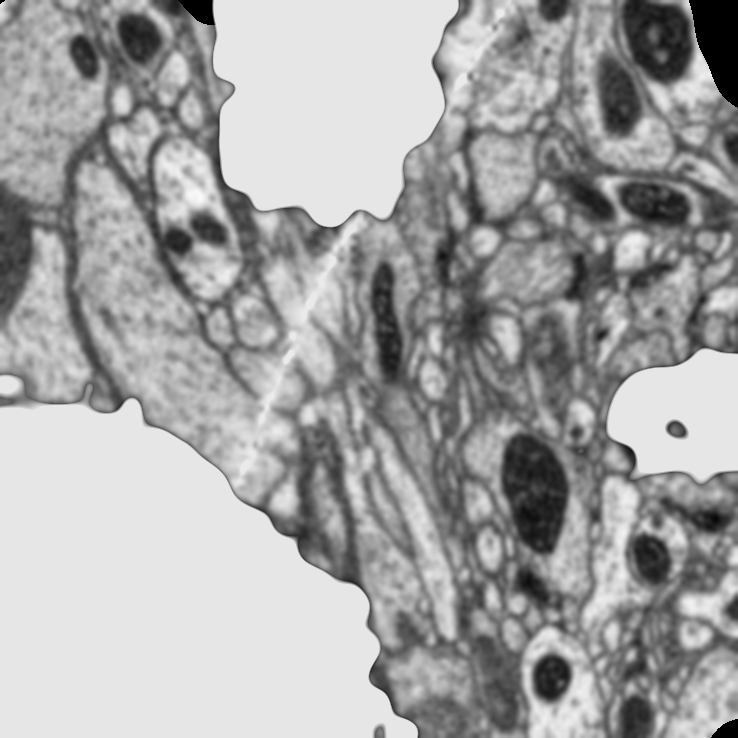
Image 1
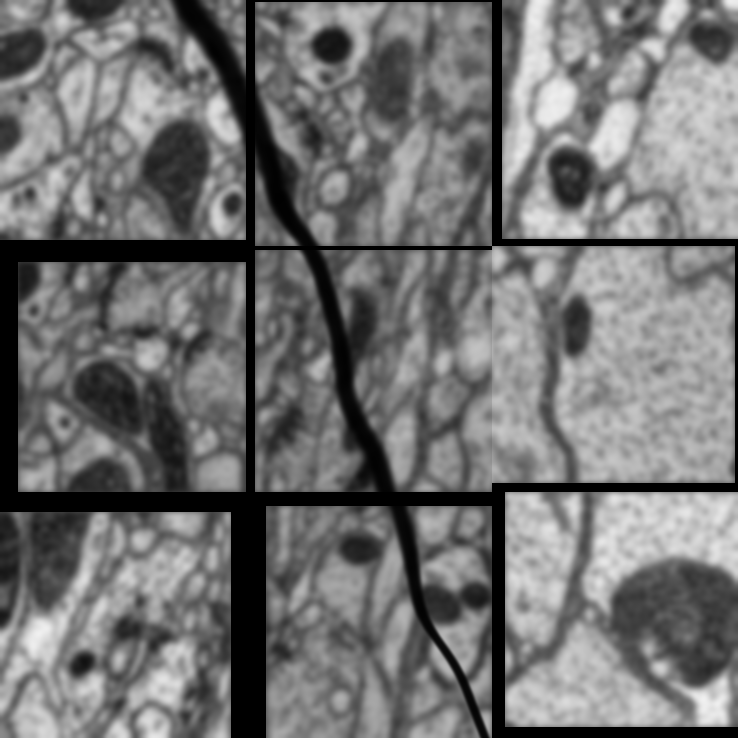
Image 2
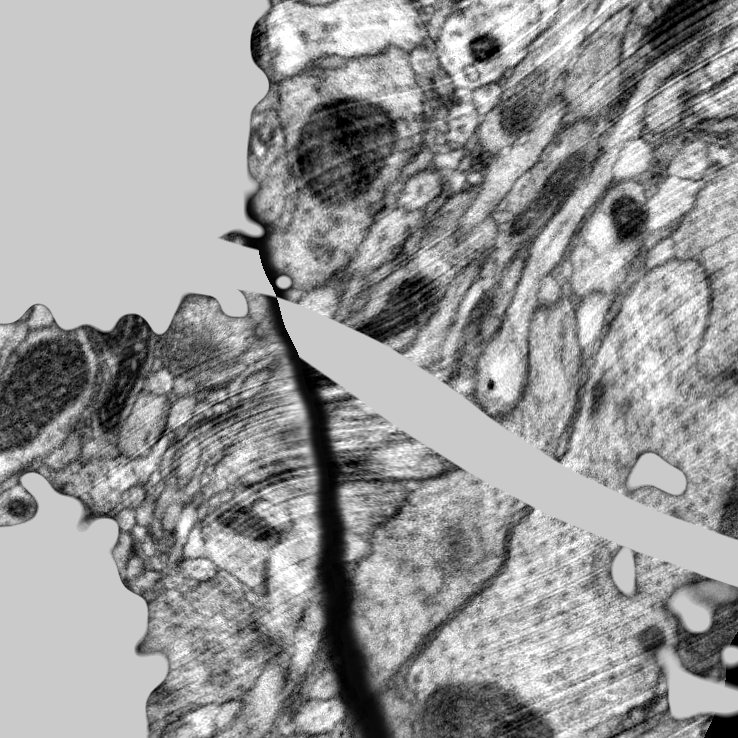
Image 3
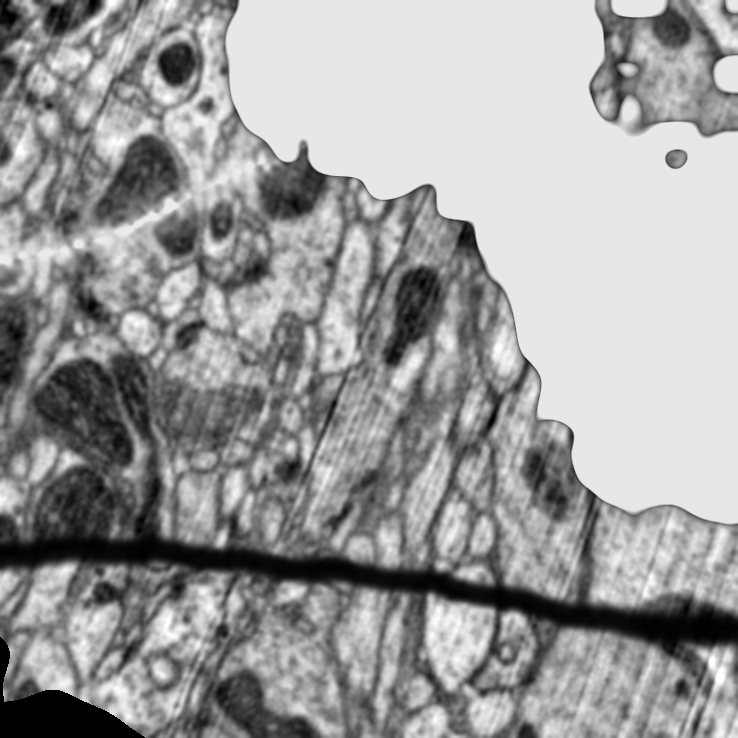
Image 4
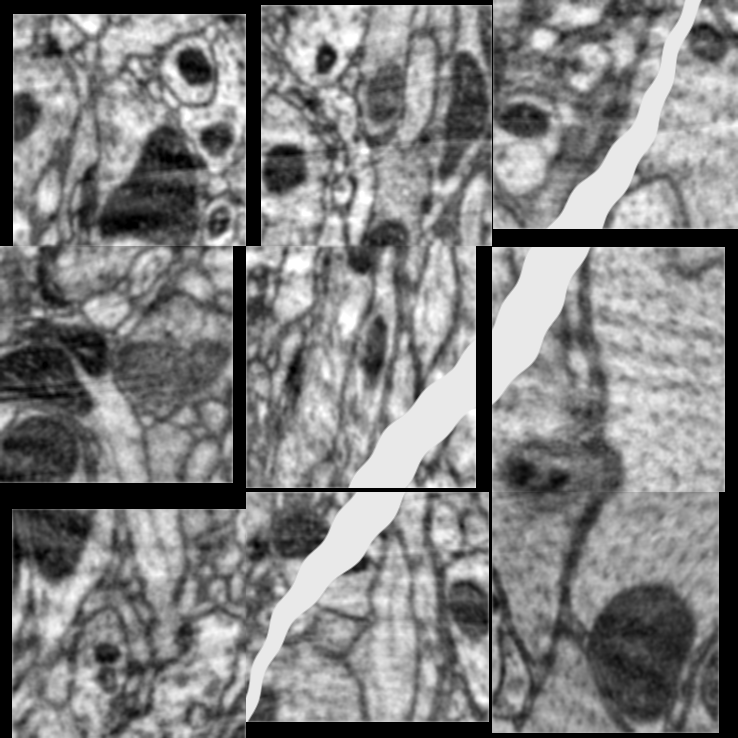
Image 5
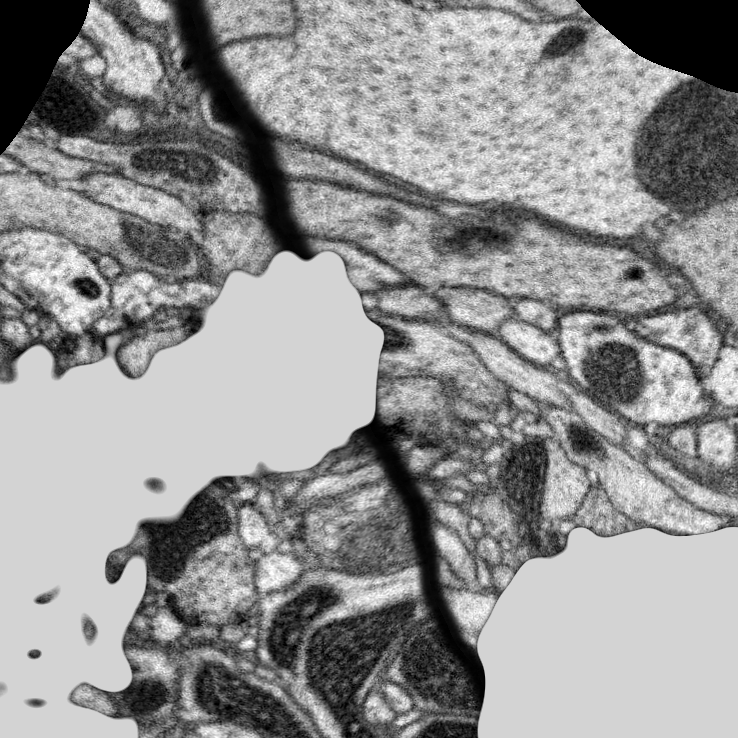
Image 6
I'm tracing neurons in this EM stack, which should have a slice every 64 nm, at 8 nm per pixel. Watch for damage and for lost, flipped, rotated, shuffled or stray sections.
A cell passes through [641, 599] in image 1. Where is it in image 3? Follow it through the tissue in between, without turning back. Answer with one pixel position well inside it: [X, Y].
[379, 11]

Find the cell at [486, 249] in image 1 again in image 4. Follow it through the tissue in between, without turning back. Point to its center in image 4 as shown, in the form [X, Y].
[235, 486]

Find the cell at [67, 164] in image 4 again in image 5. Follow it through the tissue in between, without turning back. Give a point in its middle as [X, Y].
[84, 154]

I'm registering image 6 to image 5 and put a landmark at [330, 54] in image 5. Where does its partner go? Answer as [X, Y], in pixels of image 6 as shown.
[78, 277]

